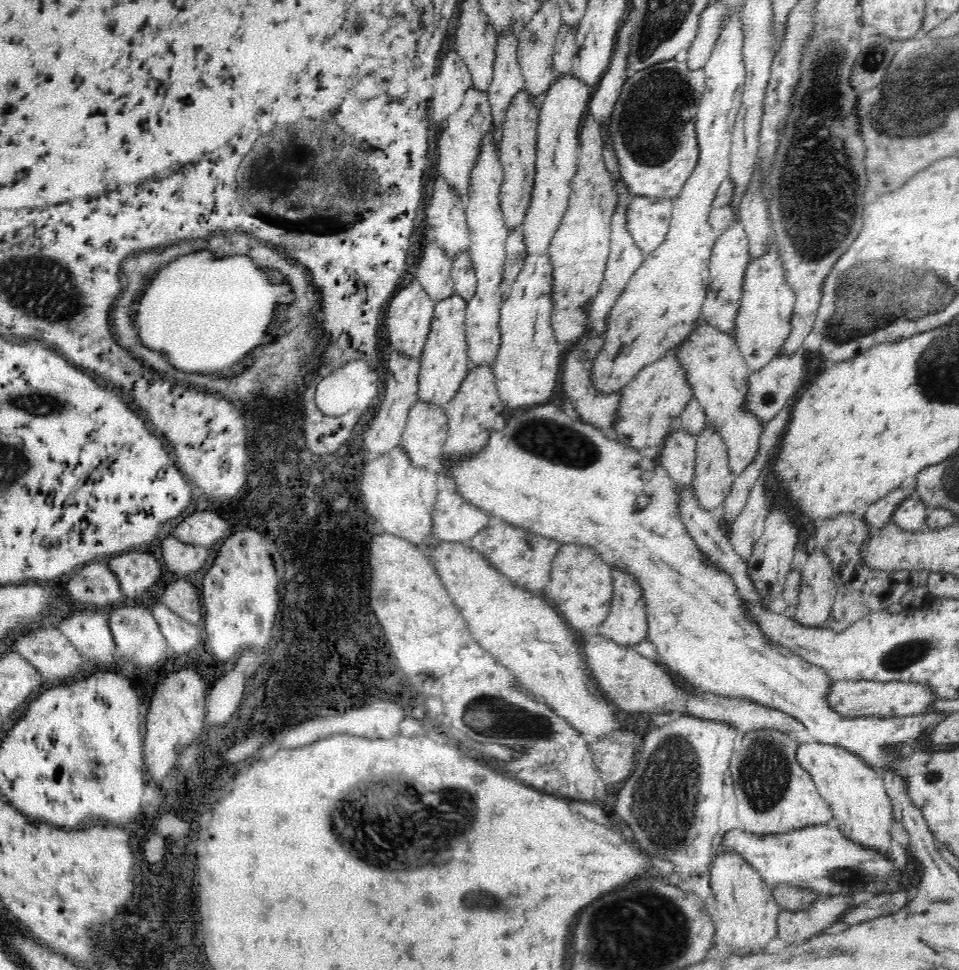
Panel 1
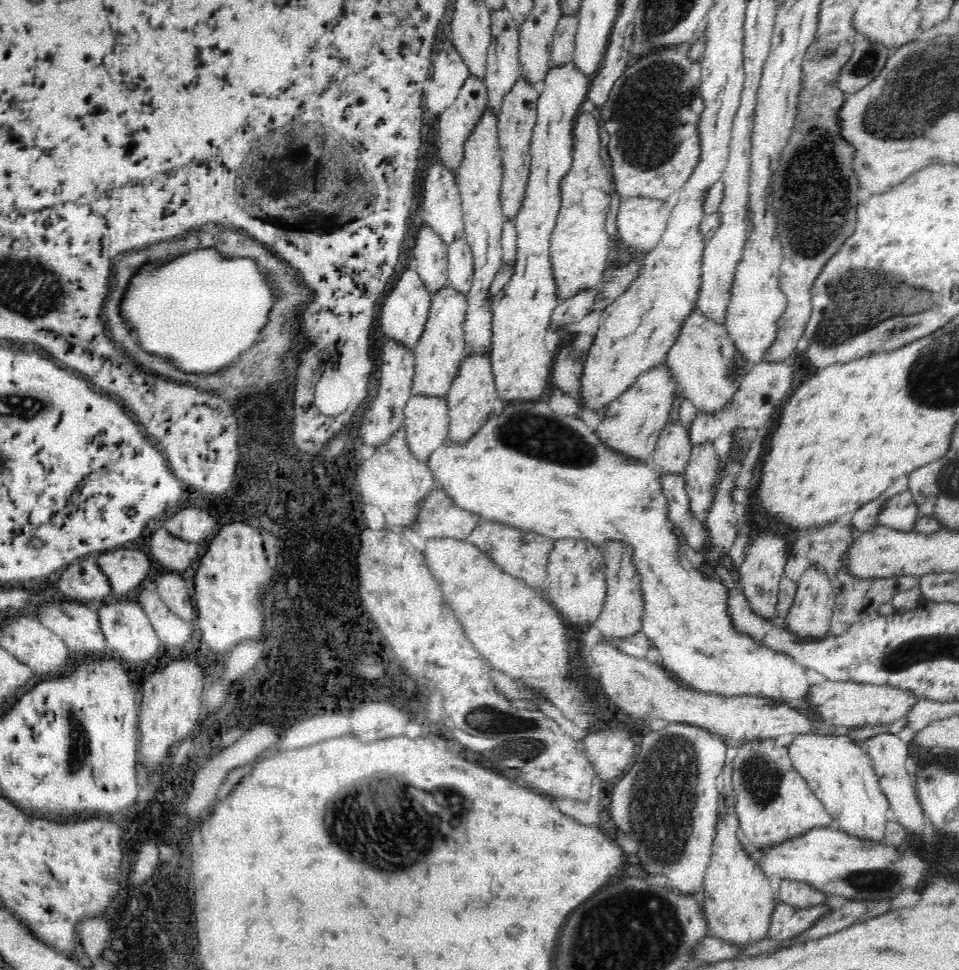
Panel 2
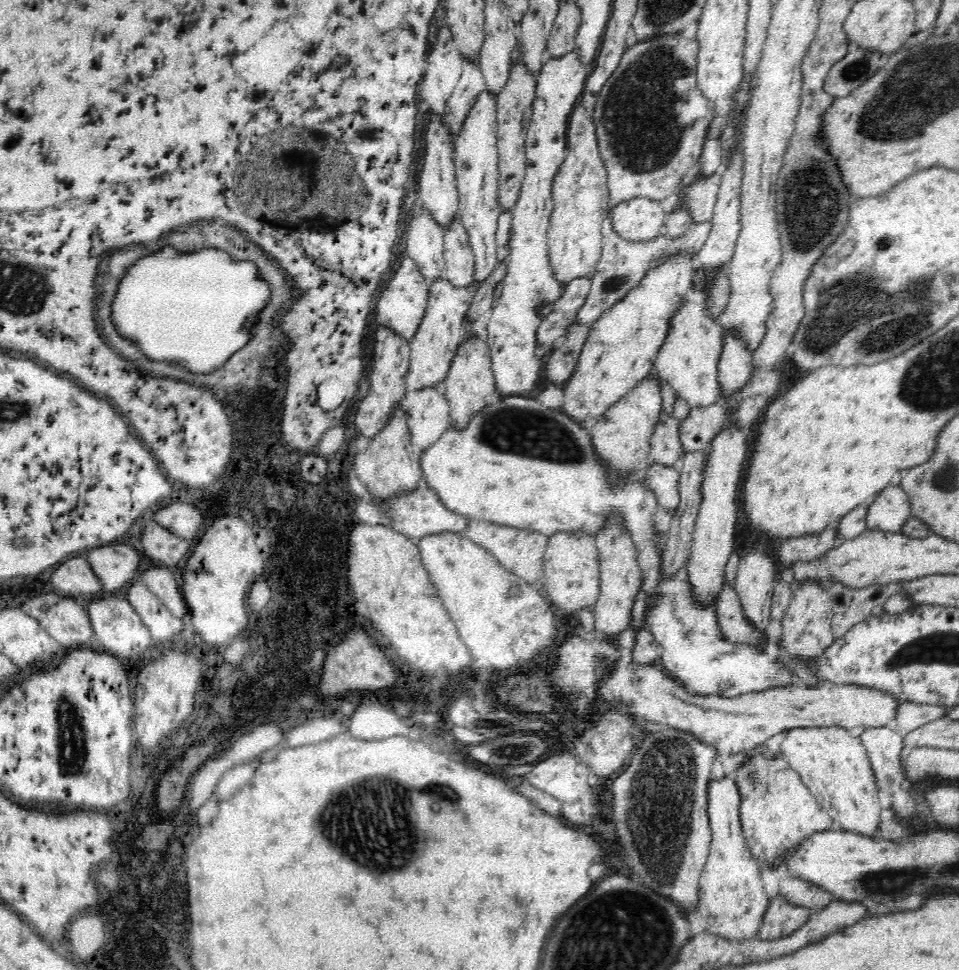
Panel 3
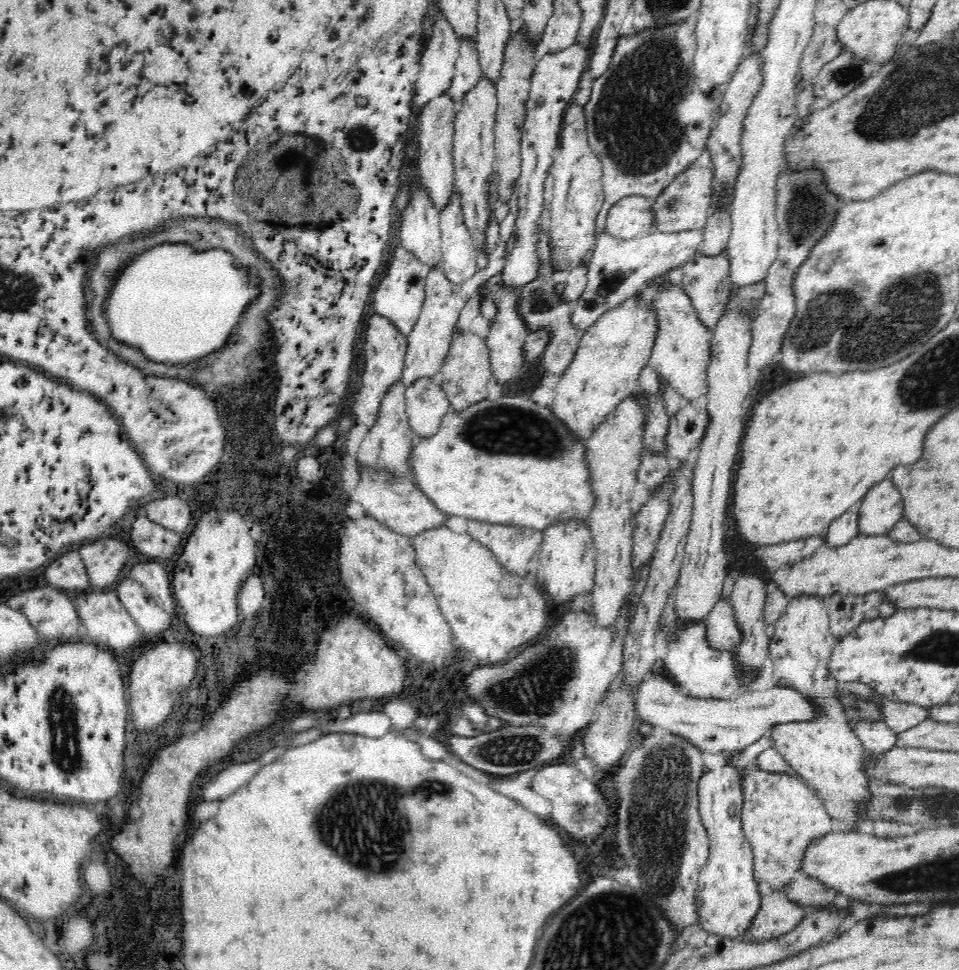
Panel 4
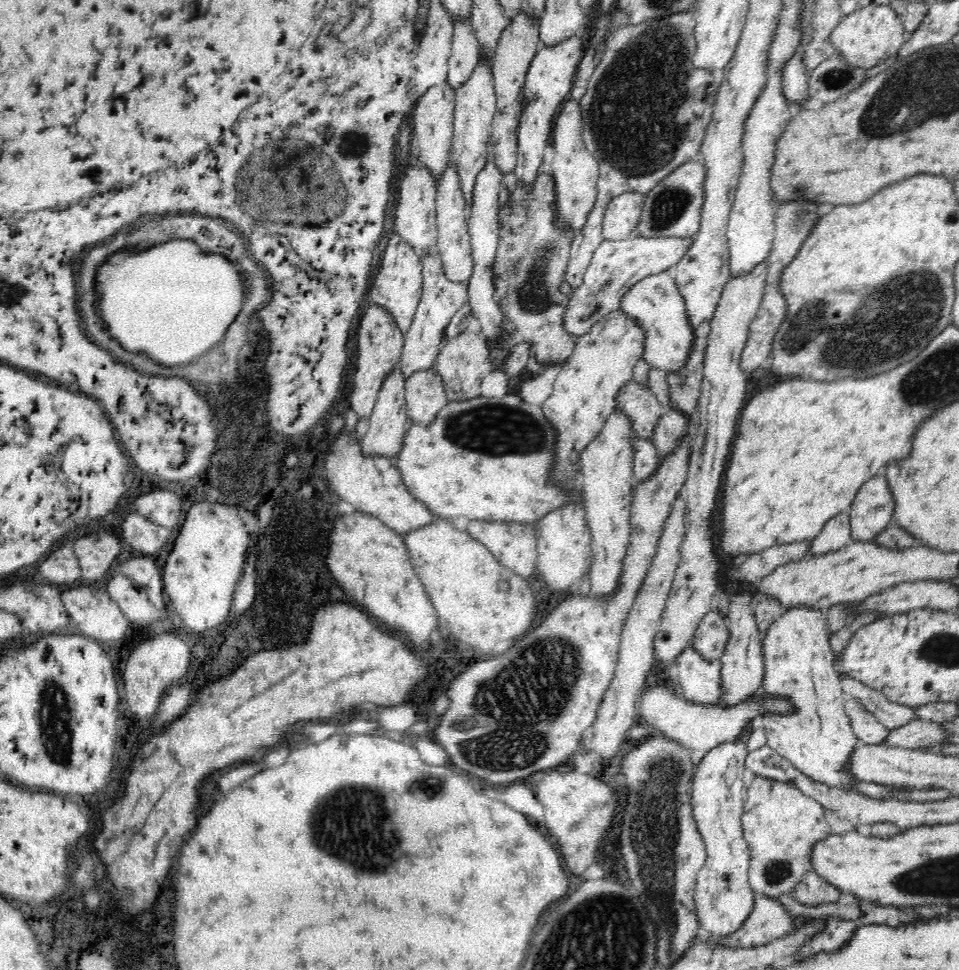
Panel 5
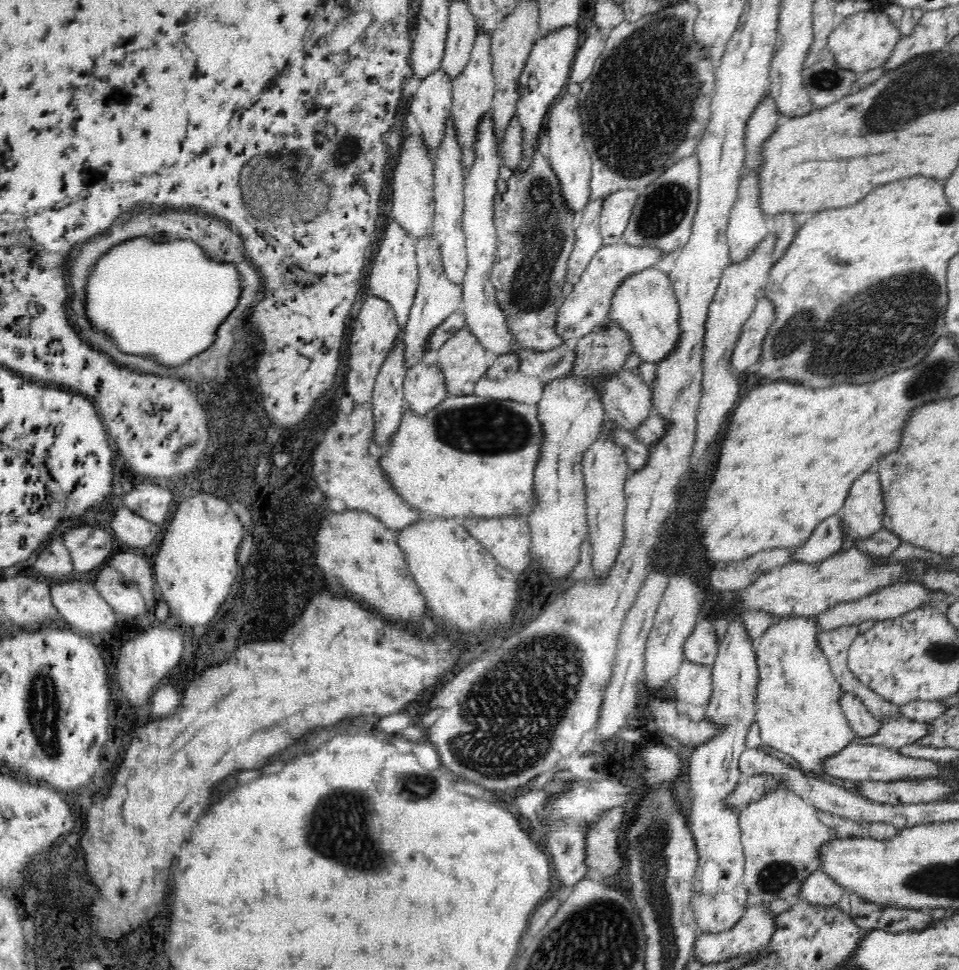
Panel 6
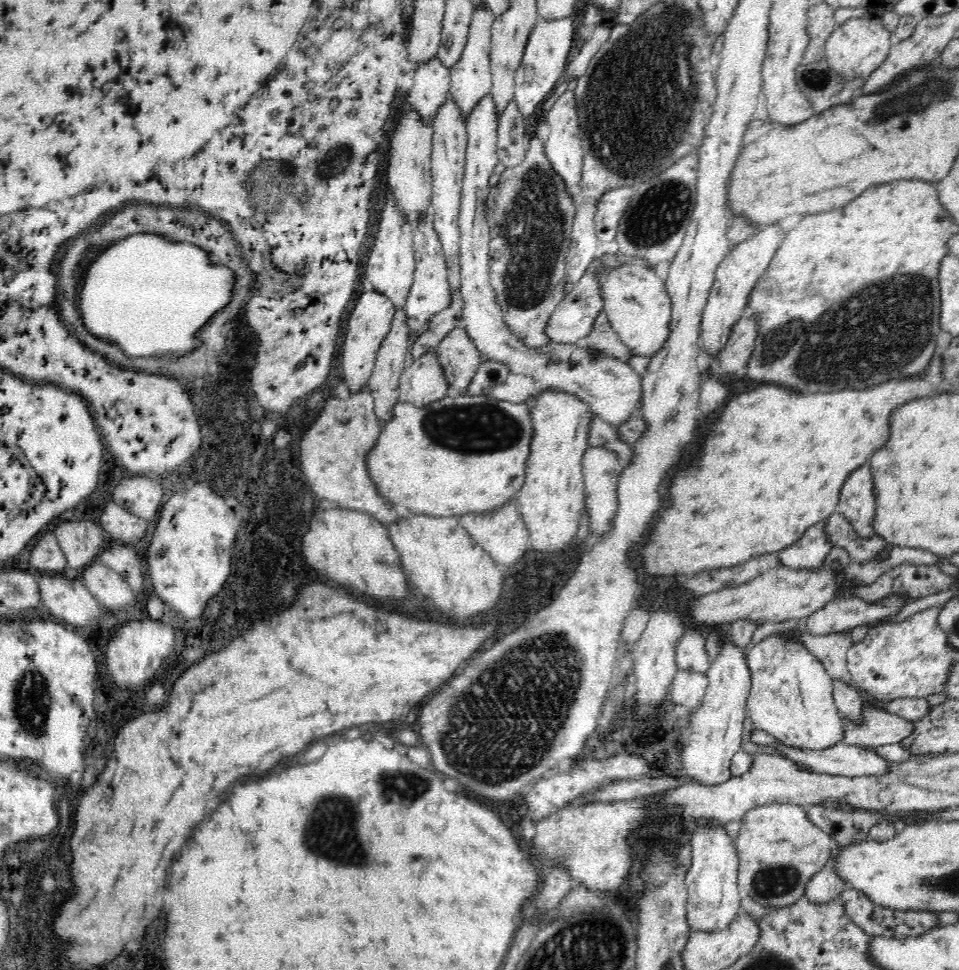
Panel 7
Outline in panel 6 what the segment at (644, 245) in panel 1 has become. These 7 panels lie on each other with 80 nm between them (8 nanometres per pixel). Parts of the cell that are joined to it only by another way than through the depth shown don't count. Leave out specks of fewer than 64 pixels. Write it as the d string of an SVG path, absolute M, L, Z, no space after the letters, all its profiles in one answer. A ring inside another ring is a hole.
M624 189L606 196L599 218L599 234L604 244L614 245L622 240L638 193L638 190Z

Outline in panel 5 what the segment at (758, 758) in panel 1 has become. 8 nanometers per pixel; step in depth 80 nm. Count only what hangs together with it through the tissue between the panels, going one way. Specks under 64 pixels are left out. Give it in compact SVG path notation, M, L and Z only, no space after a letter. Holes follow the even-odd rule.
M757 776L747 787L747 794L741 823L750 849L748 883L754 892L766 897L792 894L800 879L811 870L813 846L831 835L831 818L818 801L790 783Z

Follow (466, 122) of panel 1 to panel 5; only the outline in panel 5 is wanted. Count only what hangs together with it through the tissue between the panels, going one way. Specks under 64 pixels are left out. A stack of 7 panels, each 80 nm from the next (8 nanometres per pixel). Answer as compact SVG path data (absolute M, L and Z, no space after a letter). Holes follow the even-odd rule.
M470 18L453 20L452 56L448 58L447 83L458 90L474 72L478 64L479 42L475 37Z

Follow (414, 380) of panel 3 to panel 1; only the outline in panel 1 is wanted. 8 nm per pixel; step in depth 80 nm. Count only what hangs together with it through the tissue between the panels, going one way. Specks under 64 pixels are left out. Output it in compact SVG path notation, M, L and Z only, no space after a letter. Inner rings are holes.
M452 294L440 302L434 303L434 314L430 322L430 332L424 344L424 352L420 356L420 372L418 378L418 396L422 402L442 406L454 398L468 370L472 368L467 355L465 333L465 316L467 302L458 294Z

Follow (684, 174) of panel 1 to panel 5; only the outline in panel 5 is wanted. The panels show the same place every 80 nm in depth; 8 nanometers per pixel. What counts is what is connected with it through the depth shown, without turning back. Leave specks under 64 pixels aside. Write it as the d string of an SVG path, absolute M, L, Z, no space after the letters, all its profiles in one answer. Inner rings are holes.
M694 8L678 14L670 14L640 22L629 23L623 29L612 29L606 36L606 50L586 82L587 91L579 102L583 120L583 140L586 149L597 159L599 178L596 188L596 205L588 214L584 228L580 230L575 251L569 259L564 280L574 290L582 284L594 251L605 239L602 234L604 212L618 194L638 192L646 195L665 177L676 171L685 162L692 161L701 152L708 123L712 120L712 102L704 102L706 90L712 84L712 73L695 67L692 62L697 44L695 41Z

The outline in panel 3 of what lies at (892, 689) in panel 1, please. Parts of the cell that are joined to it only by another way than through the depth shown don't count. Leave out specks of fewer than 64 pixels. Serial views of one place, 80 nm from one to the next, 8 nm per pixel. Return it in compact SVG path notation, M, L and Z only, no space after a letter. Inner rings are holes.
M627 658L621 661L620 666L608 670L603 684L599 685L599 695L615 704L626 704L630 712L640 714L644 720L652 720L662 728L686 731L696 739L716 747L718 754L752 750L774 734L784 733L790 728L839 726L852 736L860 737L864 728L892 726L900 702L882 690L854 684L836 685L824 680L814 688L796 683L733 698L698 696L667 678L656 666L639 666Z

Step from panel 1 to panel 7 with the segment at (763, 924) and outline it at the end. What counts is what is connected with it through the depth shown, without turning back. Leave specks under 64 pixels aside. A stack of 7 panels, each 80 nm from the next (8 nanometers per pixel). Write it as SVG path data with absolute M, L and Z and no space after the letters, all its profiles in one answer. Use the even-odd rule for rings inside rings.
M723 642L721 649L706 672L709 684L700 706L689 718L690 734L681 748L684 774L702 786L724 784L732 778L730 766L734 754L741 749L747 717L746 702L752 689L752 677L743 648L733 642ZM700 823L691 832L689 844L692 847L692 859L685 885L688 889L686 918L689 928L707 933L724 930L735 921L741 906L735 838L725 826L710 827L708 823Z

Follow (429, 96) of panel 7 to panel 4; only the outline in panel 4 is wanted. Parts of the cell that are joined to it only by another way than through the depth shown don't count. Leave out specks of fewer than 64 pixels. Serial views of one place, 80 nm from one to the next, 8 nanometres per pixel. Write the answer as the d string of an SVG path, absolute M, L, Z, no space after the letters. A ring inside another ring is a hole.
M447 91L428 100L428 104L422 106L417 113L418 146L420 146L417 182L423 186L423 190L430 196L430 201L439 213L446 208L446 204L450 204L450 194L454 186L453 122L457 110L458 104L449 97Z

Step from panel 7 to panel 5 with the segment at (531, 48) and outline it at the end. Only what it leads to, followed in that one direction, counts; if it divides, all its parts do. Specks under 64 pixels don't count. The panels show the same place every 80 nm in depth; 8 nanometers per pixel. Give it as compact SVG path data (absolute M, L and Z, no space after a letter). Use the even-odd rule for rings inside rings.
M580 33L564 38L564 42L556 46L542 46L530 62L524 84L524 102L517 130L517 168L514 170L517 178L525 186L532 186L538 178L538 172L543 164L543 154L548 142L552 140L554 118L560 106L570 97L570 90L575 81L575 74L584 56L586 47L582 44Z

